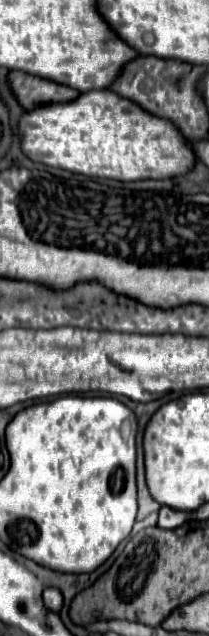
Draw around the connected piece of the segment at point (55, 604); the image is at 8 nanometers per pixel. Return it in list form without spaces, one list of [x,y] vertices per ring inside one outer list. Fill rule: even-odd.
[[[46,587],[44,593],[42,593],[42,599],[44,599],[46,609],[50,609],[50,611],[54,611],[54,613],[60,611],[60,607],[62,607],[62,593],[60,593],[58,589]]]

